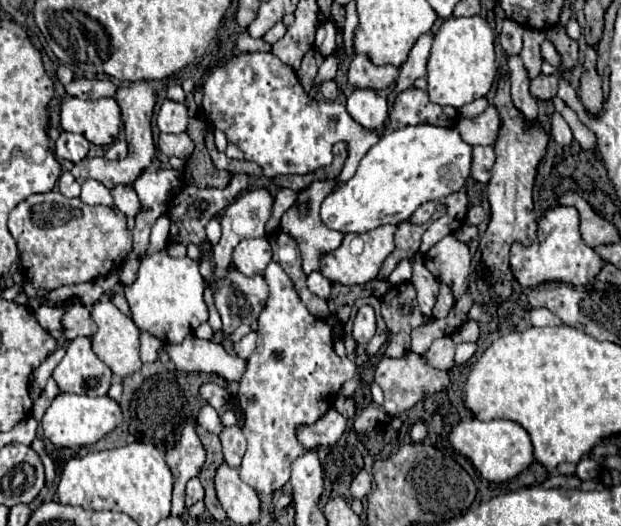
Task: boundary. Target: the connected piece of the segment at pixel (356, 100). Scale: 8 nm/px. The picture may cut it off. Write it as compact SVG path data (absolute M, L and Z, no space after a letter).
M355 89L347 99L349 115L365 129L375 135L385 135L385 125L389 117L387 97L371 89Z

